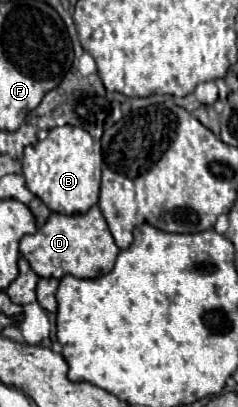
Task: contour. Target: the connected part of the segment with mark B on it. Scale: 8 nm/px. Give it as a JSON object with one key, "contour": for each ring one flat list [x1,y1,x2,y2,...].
{"contour":[[61,126,61,128,51,128,47,138,31,144,25,148,23,154,23,176,27,182,27,188,43,200,43,204,59,214,83,214,87,212,93,204,99,200,101,174,102,174,102,150,100,141,89,136,87,130,79,126]]}

